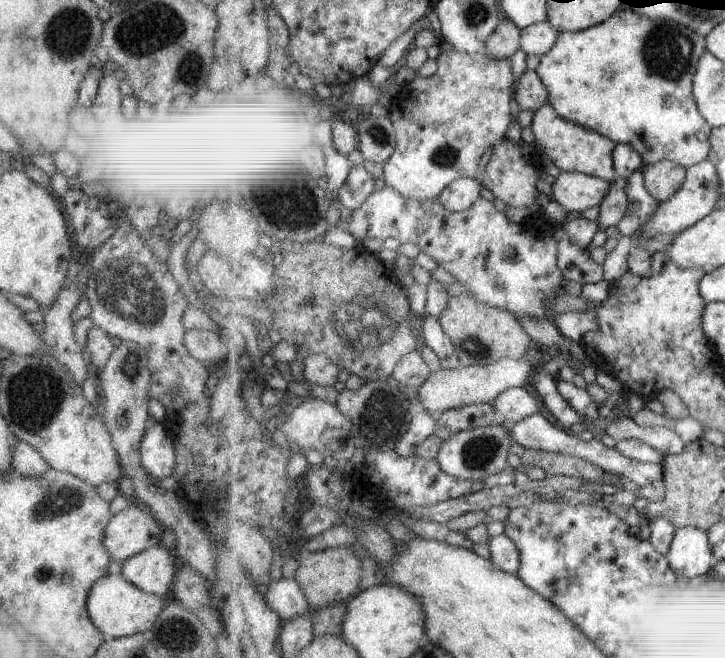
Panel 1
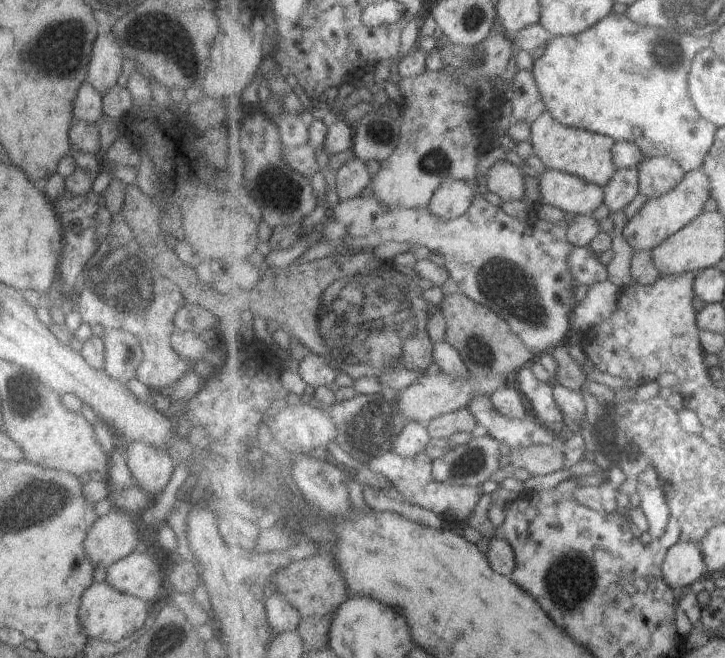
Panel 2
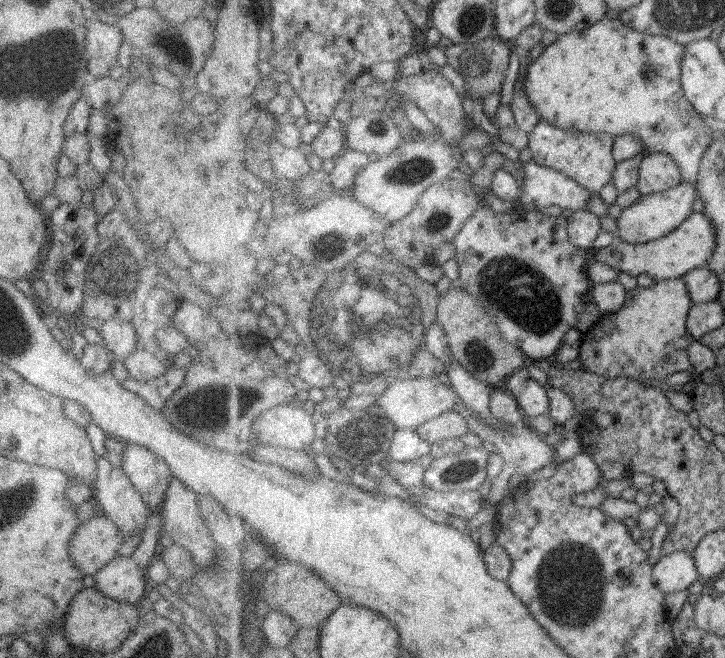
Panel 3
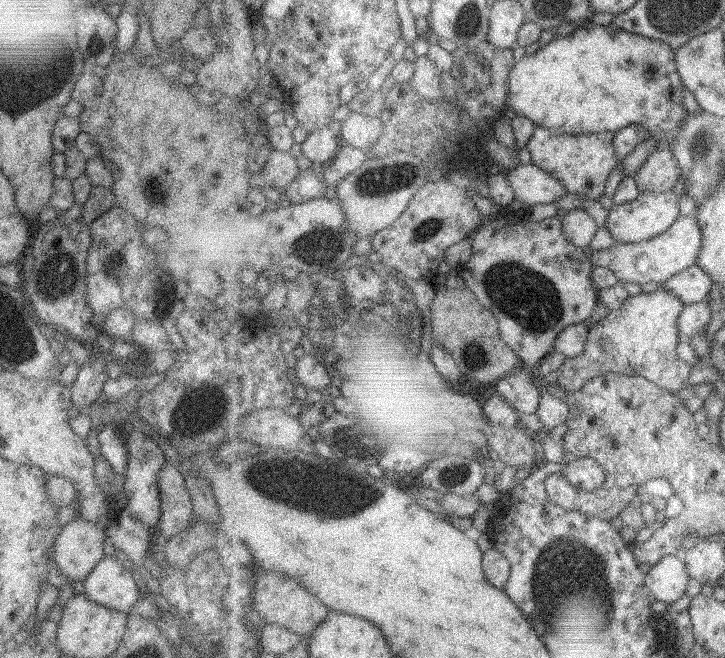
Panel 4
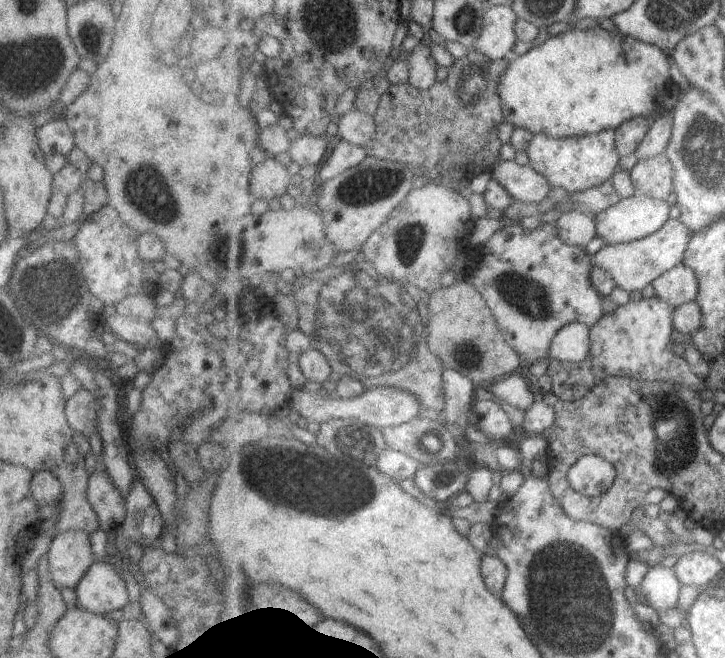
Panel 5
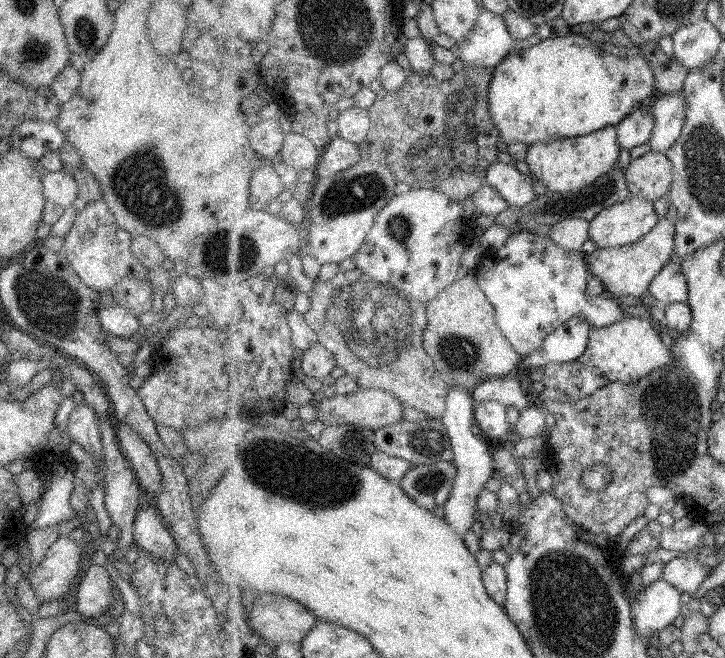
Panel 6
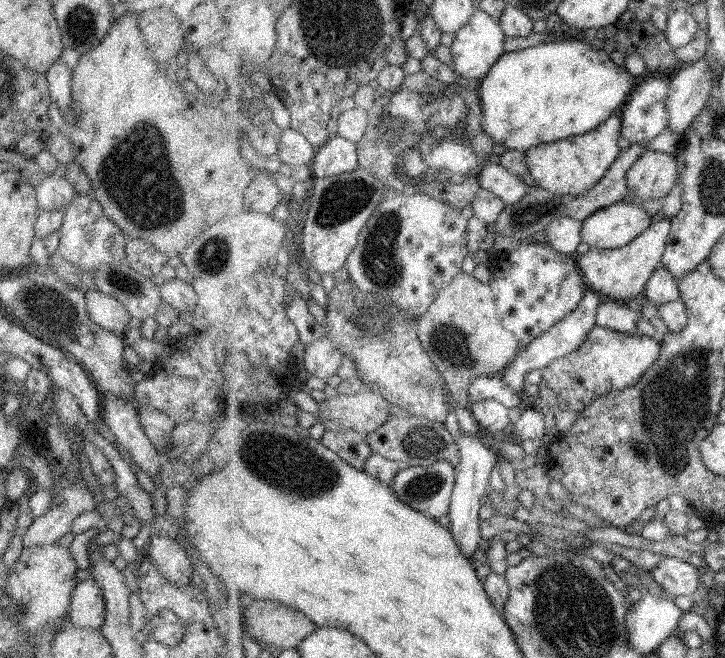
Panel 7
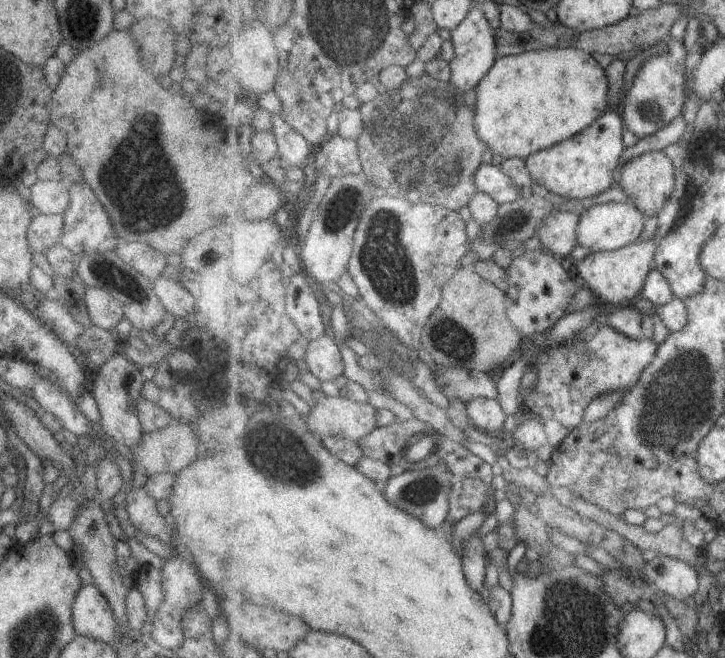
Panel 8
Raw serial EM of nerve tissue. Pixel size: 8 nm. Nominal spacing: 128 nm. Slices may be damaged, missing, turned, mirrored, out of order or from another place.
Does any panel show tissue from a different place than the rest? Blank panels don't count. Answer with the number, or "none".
none

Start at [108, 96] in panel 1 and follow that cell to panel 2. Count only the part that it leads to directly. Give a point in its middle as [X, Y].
[106, 56]

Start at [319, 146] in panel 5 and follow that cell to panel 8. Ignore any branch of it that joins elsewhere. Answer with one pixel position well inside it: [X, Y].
[294, 147]

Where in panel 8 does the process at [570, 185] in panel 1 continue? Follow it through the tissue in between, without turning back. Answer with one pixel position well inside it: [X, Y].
[491, 180]

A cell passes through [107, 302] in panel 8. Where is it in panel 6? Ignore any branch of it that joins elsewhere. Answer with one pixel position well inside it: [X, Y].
[113, 320]

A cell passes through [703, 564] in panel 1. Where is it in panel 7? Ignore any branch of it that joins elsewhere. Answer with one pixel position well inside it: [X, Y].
[649, 624]

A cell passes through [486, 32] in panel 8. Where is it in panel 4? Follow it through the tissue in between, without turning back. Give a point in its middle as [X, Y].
[509, 16]

